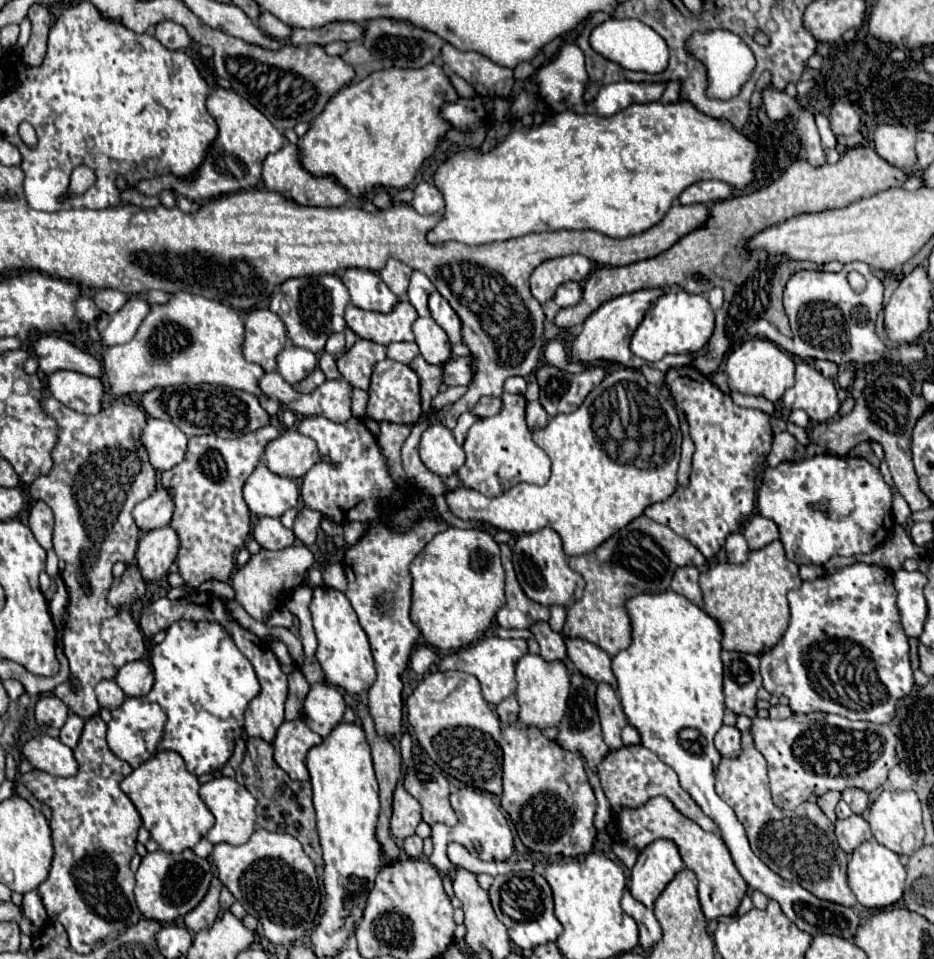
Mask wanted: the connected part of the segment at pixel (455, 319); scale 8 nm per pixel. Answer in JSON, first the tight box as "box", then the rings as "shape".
{"box":[429,292,461,346],"shape":[[[433,292],[429,296],[429,310],[431,310],[433,320],[447,332],[451,346],[459,344],[461,342],[461,318],[439,292]]]}

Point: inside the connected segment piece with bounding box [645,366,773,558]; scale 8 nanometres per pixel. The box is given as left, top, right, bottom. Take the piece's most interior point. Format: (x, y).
(731, 442)

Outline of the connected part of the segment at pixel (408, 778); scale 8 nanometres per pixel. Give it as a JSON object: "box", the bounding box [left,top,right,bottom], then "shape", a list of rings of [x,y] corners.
{"box":[405,766,457,824],"shape":[[[427,766],[423,770],[405,772],[405,790],[423,806],[423,820],[427,824],[457,824],[457,816],[449,804],[449,782],[439,770]]]}

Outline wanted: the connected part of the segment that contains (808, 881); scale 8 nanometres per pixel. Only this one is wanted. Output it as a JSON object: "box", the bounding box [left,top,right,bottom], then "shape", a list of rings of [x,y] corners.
{"box":[717,732,857,906],"shape":[[[743,732],[741,754],[737,758],[723,758],[717,768],[717,794],[735,810],[737,820],[743,824],[751,850],[761,858],[775,874],[789,882],[801,882],[805,890],[827,902],[843,906],[857,906],[855,894],[847,882],[847,856],[837,846],[831,820],[821,812],[817,804],[805,802],[795,810],[779,810],[771,802],[767,764],[759,750],[753,746],[751,732]]]}

